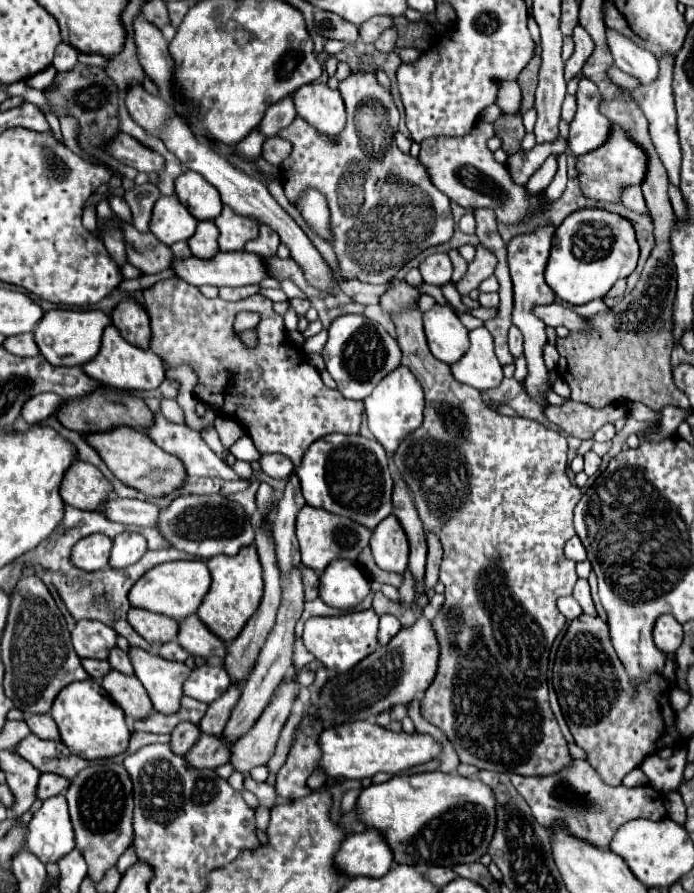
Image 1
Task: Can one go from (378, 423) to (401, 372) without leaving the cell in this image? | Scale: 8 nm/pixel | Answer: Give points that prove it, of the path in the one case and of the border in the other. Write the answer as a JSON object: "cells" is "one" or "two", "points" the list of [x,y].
{"cells":"one","points":[[379,408],[397,375]]}

